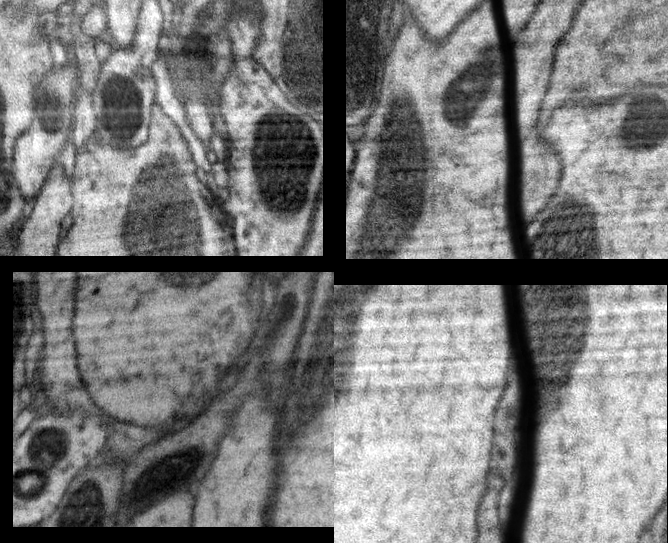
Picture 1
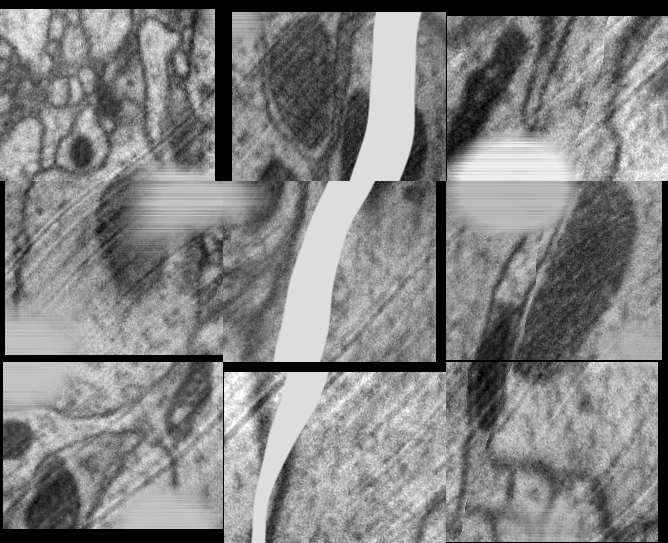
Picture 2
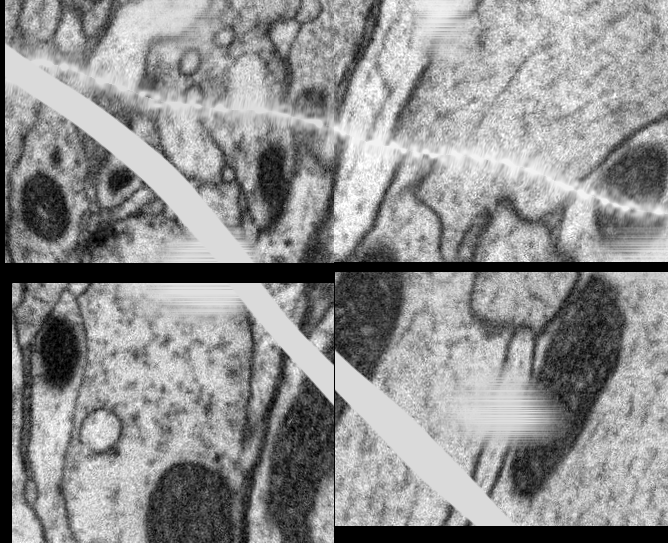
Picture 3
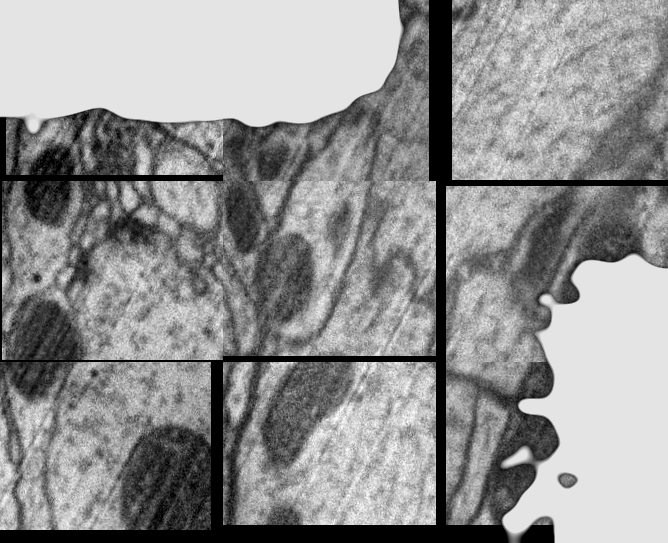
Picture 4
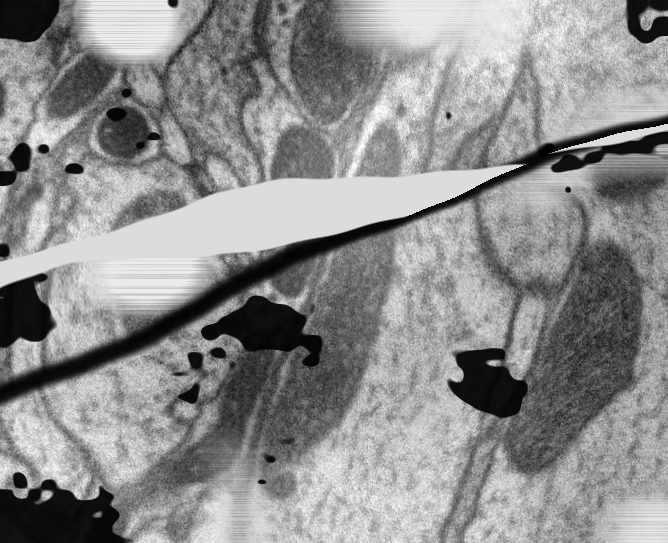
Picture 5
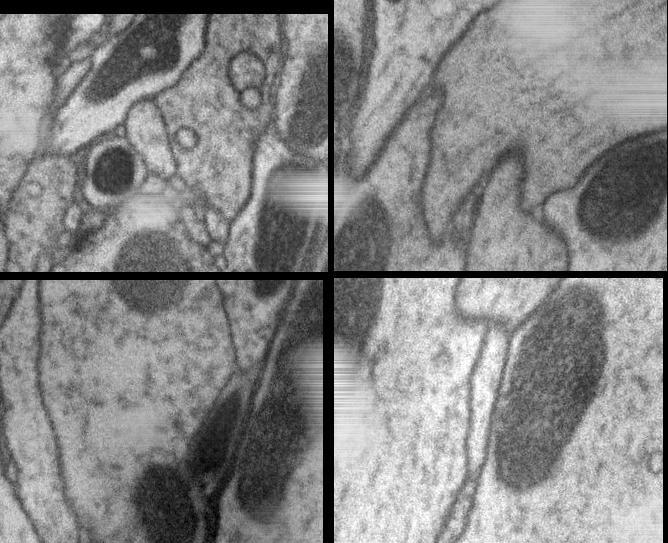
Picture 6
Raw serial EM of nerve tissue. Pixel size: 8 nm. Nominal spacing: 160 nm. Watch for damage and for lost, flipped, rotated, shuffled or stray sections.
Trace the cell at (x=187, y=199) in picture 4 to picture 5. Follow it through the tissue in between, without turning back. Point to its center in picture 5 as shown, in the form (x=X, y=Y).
(x=146, y=86)

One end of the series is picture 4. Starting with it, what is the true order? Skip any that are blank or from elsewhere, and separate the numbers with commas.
4, 3, 6, 5, 1, 2

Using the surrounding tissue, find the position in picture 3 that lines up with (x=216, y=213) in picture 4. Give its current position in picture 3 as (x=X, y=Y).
(x=237, y=202)

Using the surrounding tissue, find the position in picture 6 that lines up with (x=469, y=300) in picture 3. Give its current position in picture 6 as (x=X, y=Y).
(x=442, y=338)

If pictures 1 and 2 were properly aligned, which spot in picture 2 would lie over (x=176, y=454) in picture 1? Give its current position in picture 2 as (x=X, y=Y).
(x=147, y=453)

